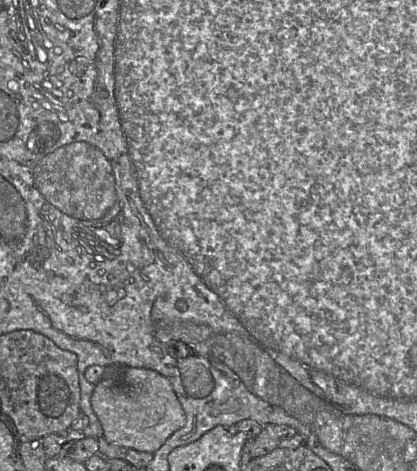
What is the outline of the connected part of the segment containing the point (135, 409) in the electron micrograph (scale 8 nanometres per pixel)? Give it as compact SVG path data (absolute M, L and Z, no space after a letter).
M124 368L119 382L102 378L95 385L91 395L91 406L102 425L103 437L107 442L139 452L155 453L173 433L186 424L185 412L169 380L158 372L146 368Z

